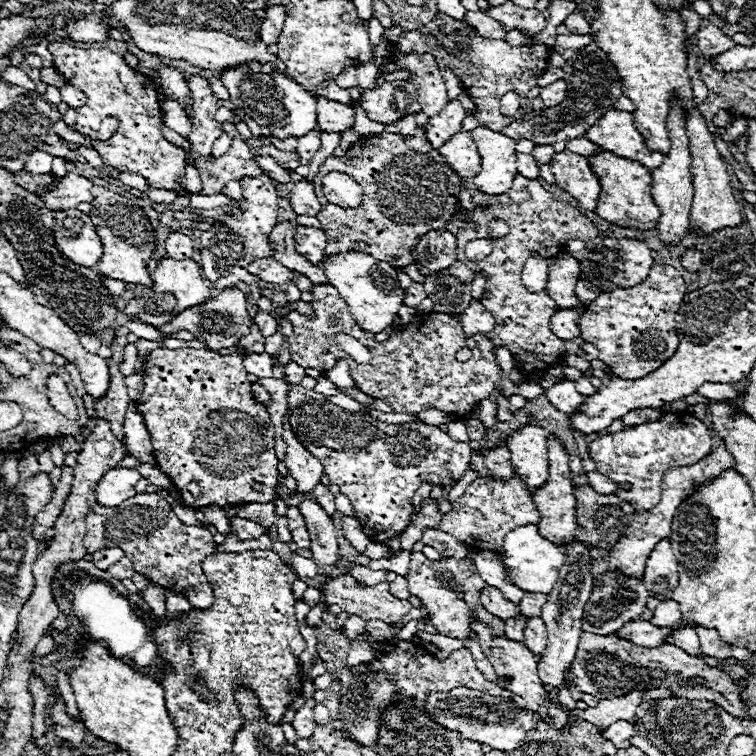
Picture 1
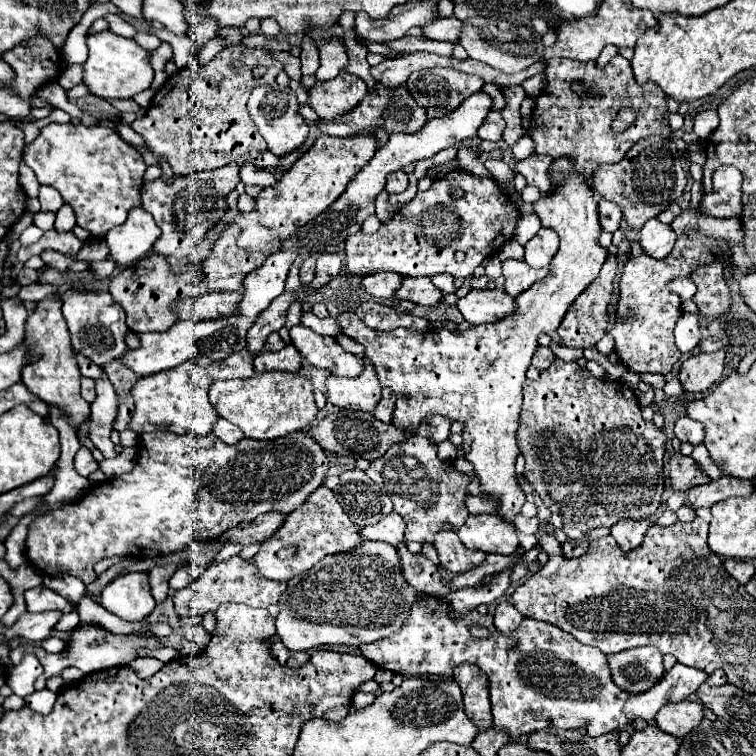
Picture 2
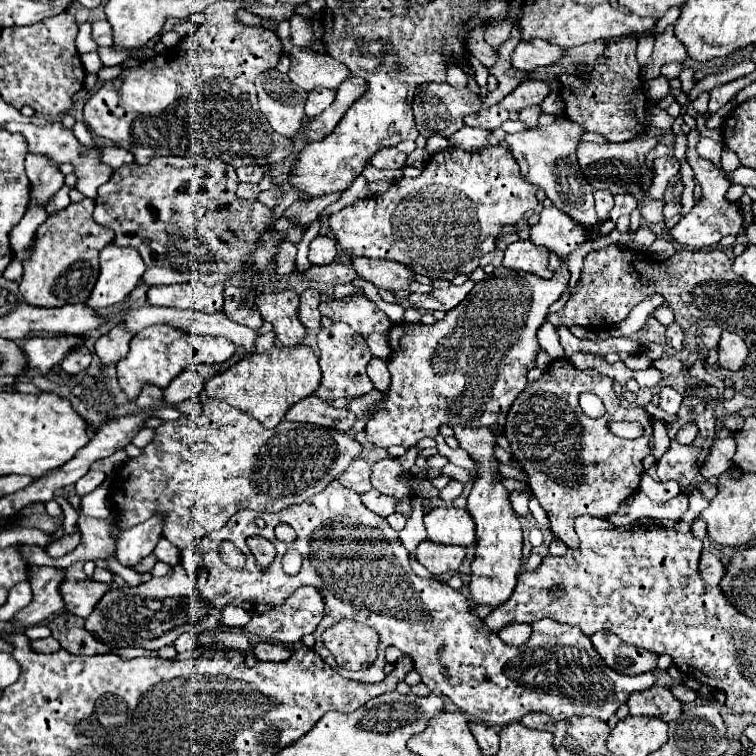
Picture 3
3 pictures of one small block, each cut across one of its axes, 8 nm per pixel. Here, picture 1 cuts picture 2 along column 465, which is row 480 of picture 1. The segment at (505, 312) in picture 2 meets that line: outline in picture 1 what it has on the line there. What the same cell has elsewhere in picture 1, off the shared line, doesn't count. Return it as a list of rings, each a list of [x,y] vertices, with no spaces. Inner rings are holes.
[[[288,414],[284,416],[284,442],[286,442],[286,468],[288,468],[288,474],[292,478],[296,478],[296,490],[306,494],[310,492],[320,476],[322,476],[322,464],[316,456],[312,456],[304,444],[298,440],[298,436],[294,434],[290,422],[288,422]]]

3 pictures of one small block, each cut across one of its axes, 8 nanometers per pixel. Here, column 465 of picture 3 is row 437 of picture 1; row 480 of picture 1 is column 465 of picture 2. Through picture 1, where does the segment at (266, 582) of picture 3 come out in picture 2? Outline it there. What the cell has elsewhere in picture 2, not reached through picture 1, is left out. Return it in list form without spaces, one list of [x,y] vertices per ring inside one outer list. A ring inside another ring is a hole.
[[[420,598],[412,604],[410,616],[398,634],[374,644],[364,644],[358,650],[376,666],[402,676],[450,678],[458,664],[470,662],[480,666],[490,678],[494,726],[506,728],[510,738],[520,738],[550,726],[584,728],[596,738],[624,726],[636,716],[652,722],[664,704],[682,702],[708,680],[706,672],[676,664],[646,694],[632,696],[612,682],[608,660],[598,648],[580,644],[572,634],[552,626],[550,622],[524,618],[522,624],[524,626],[514,634],[504,636],[494,630],[492,614],[480,614],[477,610],[466,612],[462,620],[454,624],[450,618],[450,606],[444,600]],[[472,624],[486,626],[492,636],[488,640],[474,640],[468,630]],[[514,640],[522,642],[522,650],[508,650],[508,644]]]

